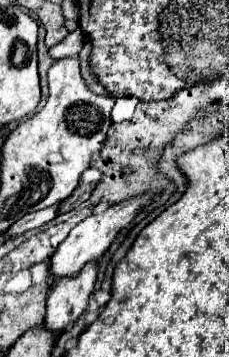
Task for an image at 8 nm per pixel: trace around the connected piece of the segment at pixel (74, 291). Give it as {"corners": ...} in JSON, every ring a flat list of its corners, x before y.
{"corners":[[88,263,76,277,62,279,52,287,48,295,48,309,46,309,46,319,44,327,52,333,62,333,64,329,72,327,78,317,86,311,88,299,94,291,94,281,96,281,98,265]]}

